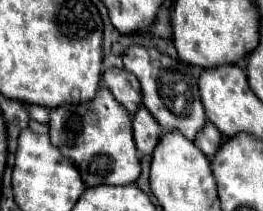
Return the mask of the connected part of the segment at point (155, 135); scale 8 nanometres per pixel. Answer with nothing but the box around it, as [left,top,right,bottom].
[133,106,163,156]

